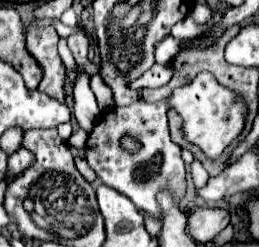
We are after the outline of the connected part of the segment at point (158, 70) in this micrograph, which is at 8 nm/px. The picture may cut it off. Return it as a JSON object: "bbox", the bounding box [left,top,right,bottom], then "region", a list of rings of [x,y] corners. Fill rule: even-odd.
{"bbox":[129,64,171,90],"region":[[[153,64],[141,78],[133,80],[129,84],[129,88],[135,88],[135,90],[141,90],[141,88],[157,88],[157,86],[163,86],[171,80],[171,68],[167,64]]]}

